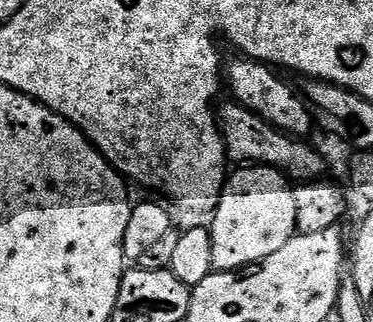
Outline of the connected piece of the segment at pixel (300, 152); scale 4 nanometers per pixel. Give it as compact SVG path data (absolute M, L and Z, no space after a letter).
M232 105L225 106L222 110L220 107L219 110L219 129L230 163L272 166L274 170L284 172L290 179L301 178L297 180L302 183L316 182L326 173L325 162L312 145L288 134L282 134L270 122L265 122L257 114L252 114L245 106Z

